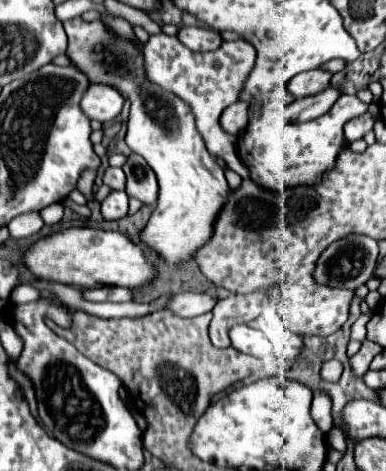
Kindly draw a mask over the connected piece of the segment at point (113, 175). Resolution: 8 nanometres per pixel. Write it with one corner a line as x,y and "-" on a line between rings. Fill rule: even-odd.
107,167
105,185
109,185
111,189
125,189
125,173
119,167

